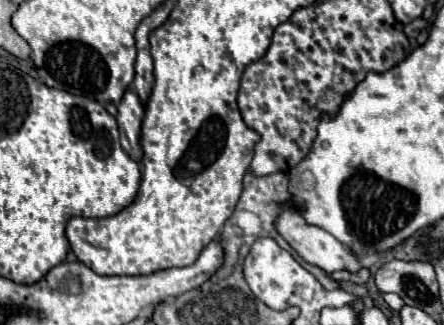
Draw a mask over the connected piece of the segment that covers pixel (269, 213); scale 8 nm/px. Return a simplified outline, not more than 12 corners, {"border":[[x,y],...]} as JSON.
{"border":[[247,173],[235,213],[247,209],[263,221],[259,237],[293,249],[273,225],[277,203],[291,207],[285,173]]}

